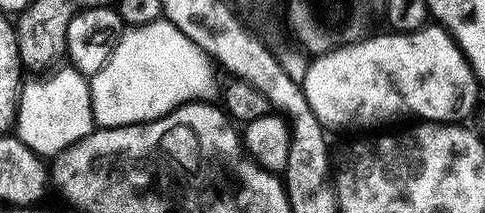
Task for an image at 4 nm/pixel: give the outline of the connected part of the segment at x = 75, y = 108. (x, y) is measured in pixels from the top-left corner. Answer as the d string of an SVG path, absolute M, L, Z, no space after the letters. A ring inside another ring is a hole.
M66 66L44 80L31 80L22 85L17 101L17 135L32 152L43 158L54 158L80 140L86 139L96 127L95 113L91 111L91 89L88 77L78 68Z

